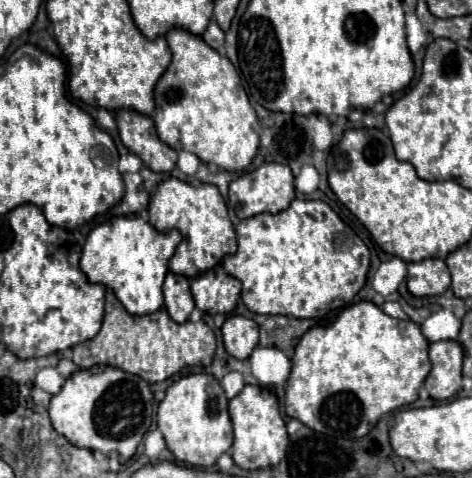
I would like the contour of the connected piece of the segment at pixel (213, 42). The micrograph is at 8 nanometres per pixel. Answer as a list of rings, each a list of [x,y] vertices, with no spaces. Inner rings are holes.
[[[214,18],[210,20],[210,24],[208,24],[208,28],[204,30],[202,38],[204,38],[204,42],[206,42],[208,46],[212,46],[214,50],[222,50],[222,46],[224,46],[224,32],[218,28],[218,24],[216,24]]]

